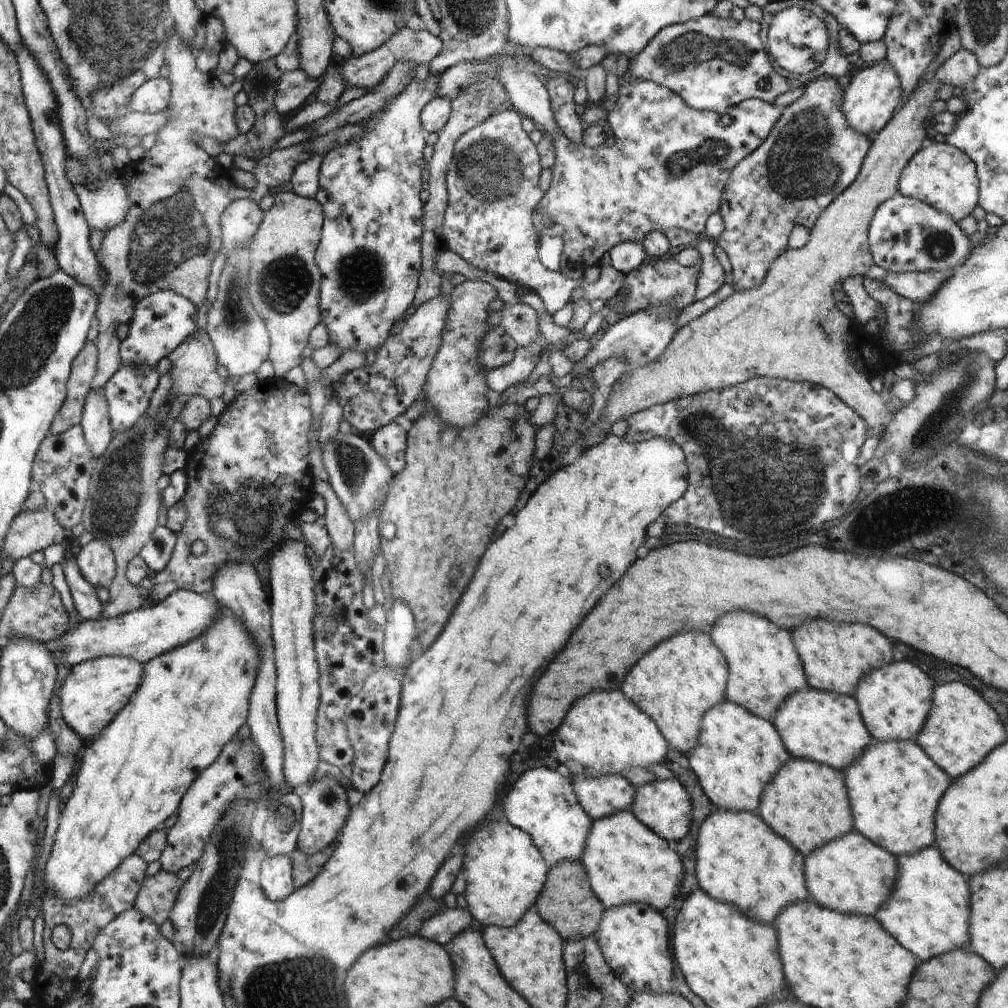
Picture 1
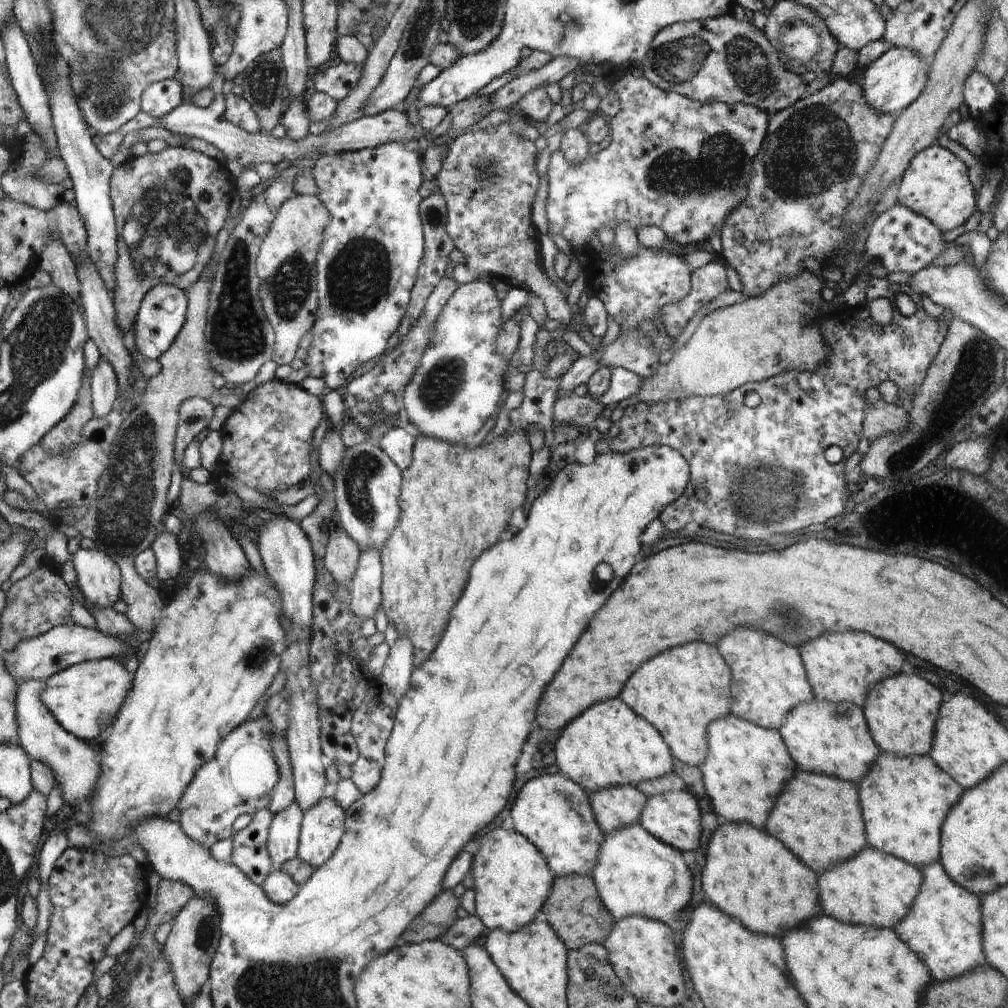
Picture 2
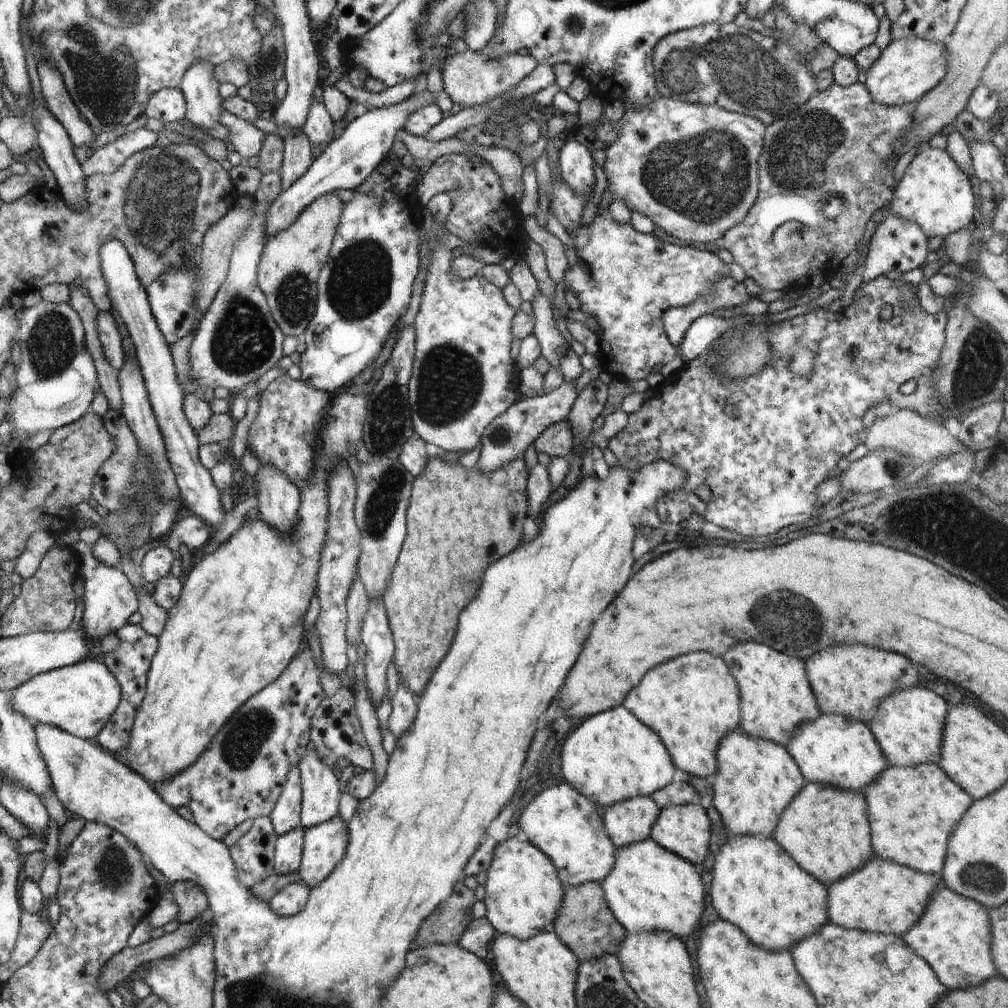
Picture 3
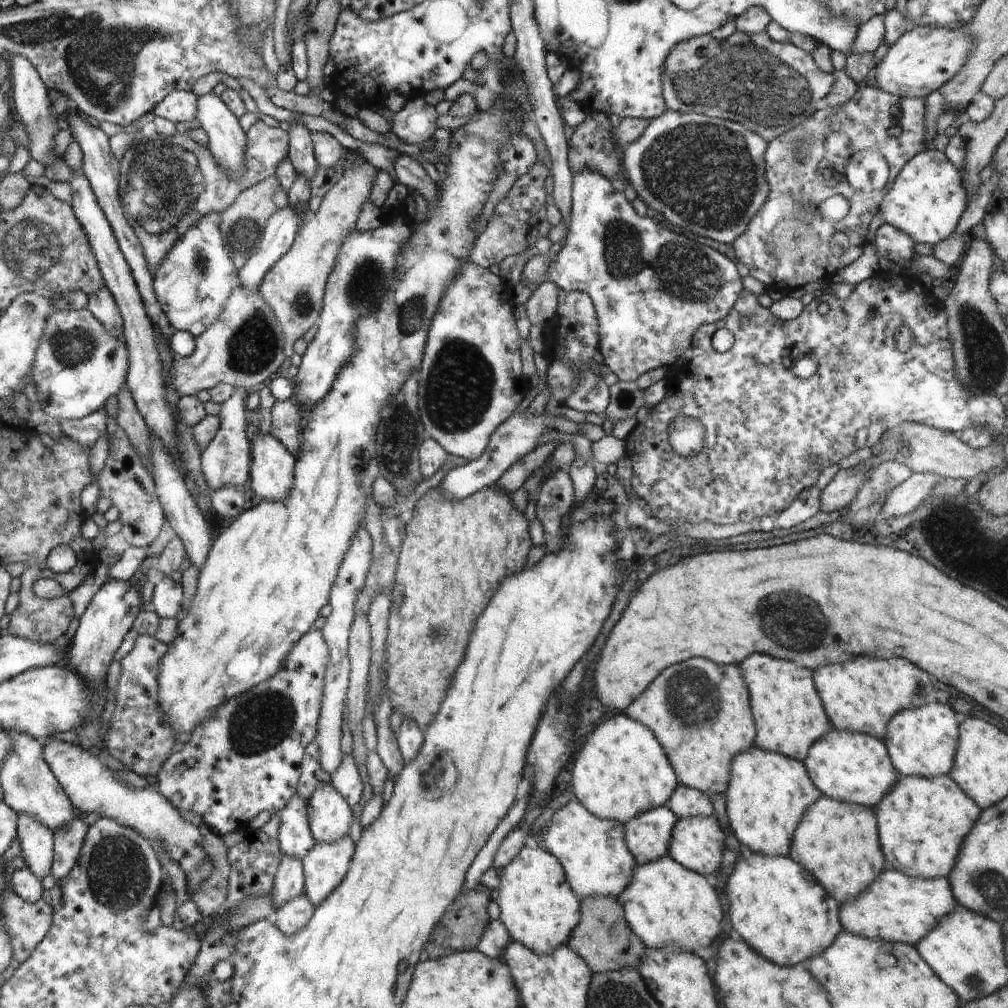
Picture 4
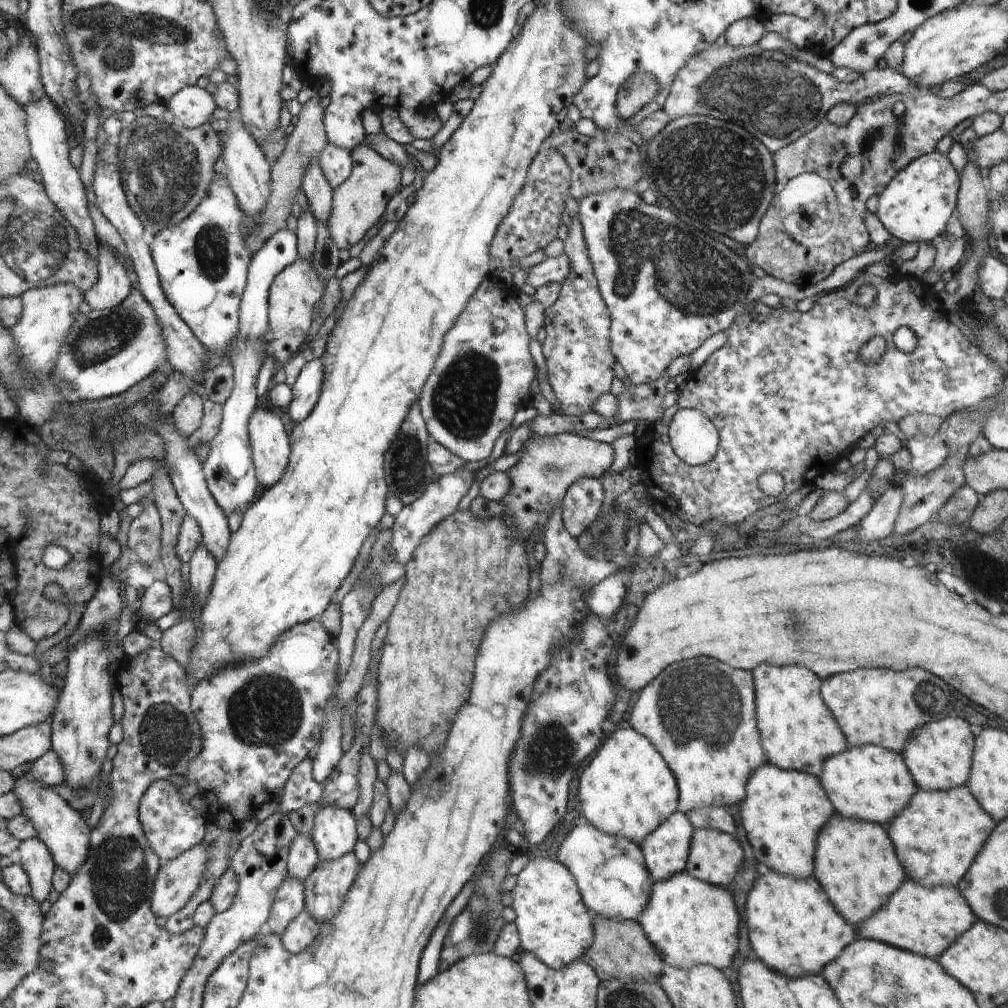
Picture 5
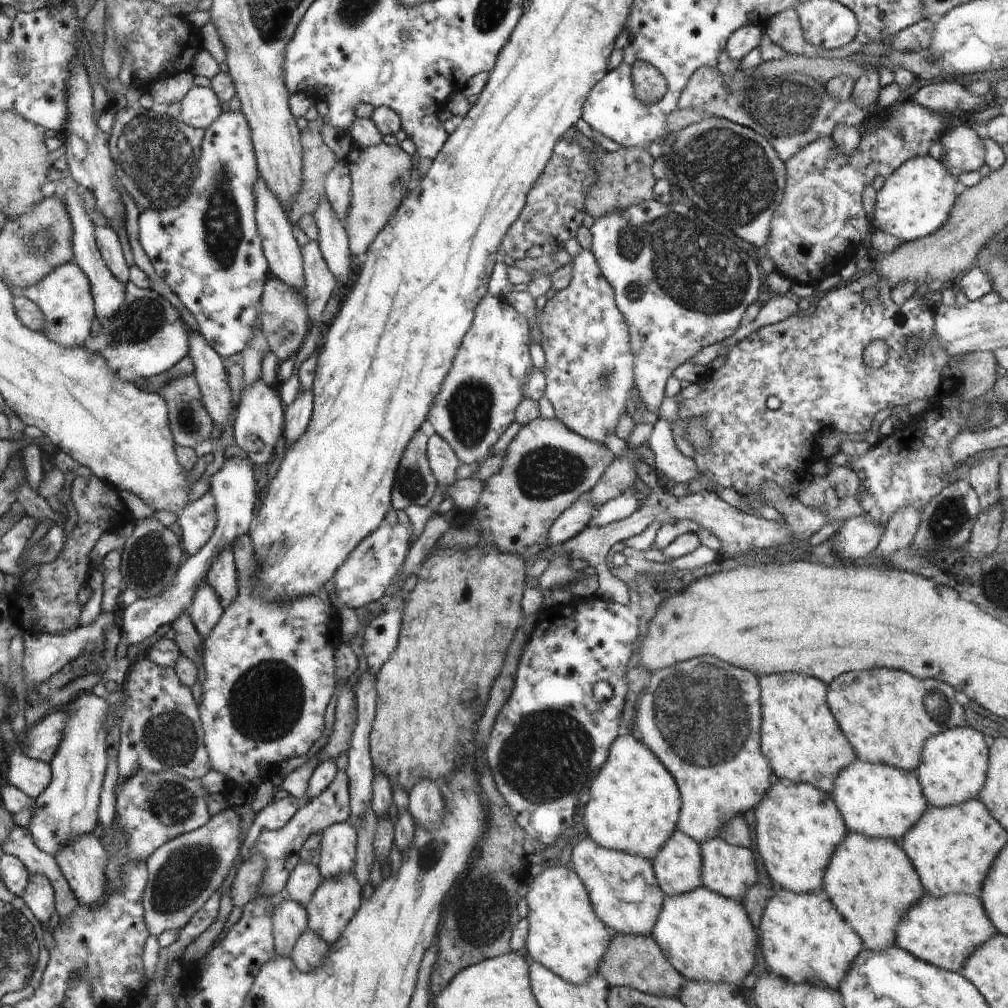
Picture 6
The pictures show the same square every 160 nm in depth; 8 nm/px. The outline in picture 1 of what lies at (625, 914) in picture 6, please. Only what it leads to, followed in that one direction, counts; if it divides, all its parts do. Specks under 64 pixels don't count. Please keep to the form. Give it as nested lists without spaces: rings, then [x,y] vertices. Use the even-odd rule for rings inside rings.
[[[528,768],[519,778],[515,787],[504,798],[504,814],[509,824],[530,834],[531,840],[538,846],[543,860],[548,866],[560,863],[560,860],[578,860],[581,862],[587,852],[588,840],[591,837],[594,822],[575,796],[571,778],[562,777],[557,771],[549,768]]]

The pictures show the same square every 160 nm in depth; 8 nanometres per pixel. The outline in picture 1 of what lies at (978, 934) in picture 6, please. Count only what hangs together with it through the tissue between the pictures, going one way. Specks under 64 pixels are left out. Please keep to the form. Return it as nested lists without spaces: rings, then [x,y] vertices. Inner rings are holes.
[[[854,829],[803,857],[805,886],[810,897],[820,906],[843,914],[874,916],[888,902],[896,883],[897,858]]]

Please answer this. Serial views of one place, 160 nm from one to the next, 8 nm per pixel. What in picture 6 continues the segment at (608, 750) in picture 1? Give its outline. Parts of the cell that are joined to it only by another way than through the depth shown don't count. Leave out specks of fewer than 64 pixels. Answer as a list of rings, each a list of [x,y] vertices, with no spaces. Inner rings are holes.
[[[629,733],[615,740],[607,762],[600,768],[589,789],[590,799],[584,813],[588,837],[605,849],[639,855],[652,862],[676,830],[681,809],[679,788],[668,769],[648,747],[642,746],[642,742]]]

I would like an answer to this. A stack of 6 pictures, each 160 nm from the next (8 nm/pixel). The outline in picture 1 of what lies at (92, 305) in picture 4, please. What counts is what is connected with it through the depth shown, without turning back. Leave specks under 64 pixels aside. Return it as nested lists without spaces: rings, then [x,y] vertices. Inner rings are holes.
[[[104,388],[91,390],[87,396],[82,422],[79,426],[82,428],[84,442],[88,444],[93,459],[100,458],[106,452],[112,439],[113,434],[108,414]]]

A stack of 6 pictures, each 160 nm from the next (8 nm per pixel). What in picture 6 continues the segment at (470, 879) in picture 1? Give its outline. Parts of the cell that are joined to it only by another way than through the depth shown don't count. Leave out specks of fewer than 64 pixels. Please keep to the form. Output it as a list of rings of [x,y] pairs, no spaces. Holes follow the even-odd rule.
[[[547,867],[539,875],[532,876],[529,885],[530,891],[526,895],[530,909],[526,917],[529,920],[529,933],[523,953],[528,954],[534,963],[543,964],[565,981],[573,985],[585,985],[594,975],[599,974],[600,963],[603,963],[607,948],[614,938],[613,931],[595,913],[587,887],[574,870],[566,867]]]

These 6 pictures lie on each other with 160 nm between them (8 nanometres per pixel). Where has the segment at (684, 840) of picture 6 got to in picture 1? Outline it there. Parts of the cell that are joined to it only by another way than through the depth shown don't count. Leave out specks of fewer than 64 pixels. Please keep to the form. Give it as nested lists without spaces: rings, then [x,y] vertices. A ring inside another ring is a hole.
[[[586,771],[583,775],[571,776],[571,783],[579,804],[593,822],[608,818],[608,816],[618,814],[618,812],[628,811],[634,804],[636,789],[620,774],[606,773],[605,775],[597,775]]]

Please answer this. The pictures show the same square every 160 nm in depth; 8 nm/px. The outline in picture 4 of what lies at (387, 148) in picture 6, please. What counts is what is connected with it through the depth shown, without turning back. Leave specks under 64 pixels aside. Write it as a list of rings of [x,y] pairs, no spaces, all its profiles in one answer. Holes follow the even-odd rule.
[[[348,150],[343,176],[323,196],[318,212],[296,233],[295,244],[260,283],[259,293],[278,319],[284,333],[283,351],[286,356],[294,353],[294,342],[318,324],[322,296],[326,294],[326,278],[331,276],[332,264],[342,250],[343,242],[356,228],[362,204],[368,200],[372,184],[381,169],[365,160],[362,154]]]

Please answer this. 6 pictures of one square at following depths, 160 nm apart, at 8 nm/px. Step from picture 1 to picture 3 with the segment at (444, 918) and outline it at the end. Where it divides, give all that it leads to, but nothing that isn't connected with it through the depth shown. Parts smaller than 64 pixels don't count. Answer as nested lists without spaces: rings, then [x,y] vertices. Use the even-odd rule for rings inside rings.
[[[485,917],[472,920],[471,926],[463,932],[458,946],[467,949],[468,952],[475,953],[482,960],[491,957],[491,948],[494,938],[498,934],[497,930]]]

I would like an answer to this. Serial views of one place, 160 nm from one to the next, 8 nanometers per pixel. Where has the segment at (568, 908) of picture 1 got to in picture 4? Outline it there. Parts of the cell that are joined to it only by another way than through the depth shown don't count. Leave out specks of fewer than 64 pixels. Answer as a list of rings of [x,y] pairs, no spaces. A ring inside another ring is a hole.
[[[599,895],[582,899],[582,919],[566,946],[587,962],[592,974],[636,968],[641,964],[646,948],[627,924],[618,900]]]

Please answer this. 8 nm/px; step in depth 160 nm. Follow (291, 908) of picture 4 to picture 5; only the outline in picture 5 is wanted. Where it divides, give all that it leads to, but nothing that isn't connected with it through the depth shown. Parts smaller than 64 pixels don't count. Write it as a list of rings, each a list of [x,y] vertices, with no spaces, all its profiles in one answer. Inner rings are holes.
[[[304,910],[292,920],[287,931],[282,934],[283,945],[287,952],[298,954],[309,948],[319,937],[319,922]]]

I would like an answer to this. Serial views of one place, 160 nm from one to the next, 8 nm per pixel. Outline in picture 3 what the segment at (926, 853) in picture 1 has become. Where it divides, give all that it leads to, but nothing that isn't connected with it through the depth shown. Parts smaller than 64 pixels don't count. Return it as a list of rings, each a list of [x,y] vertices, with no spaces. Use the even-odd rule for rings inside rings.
[[[942,880],[925,906],[918,924],[902,937],[930,965],[938,980],[950,991],[980,986],[999,975],[991,953],[991,922],[987,908],[951,891]]]

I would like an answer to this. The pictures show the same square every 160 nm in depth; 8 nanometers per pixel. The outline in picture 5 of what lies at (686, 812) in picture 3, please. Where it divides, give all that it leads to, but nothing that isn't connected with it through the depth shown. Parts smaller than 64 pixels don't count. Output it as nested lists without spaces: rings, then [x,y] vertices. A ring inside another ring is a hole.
[[[695,829],[685,872],[708,884],[728,888],[743,860],[743,848],[736,836],[716,829]]]

